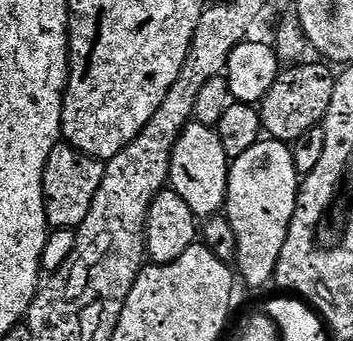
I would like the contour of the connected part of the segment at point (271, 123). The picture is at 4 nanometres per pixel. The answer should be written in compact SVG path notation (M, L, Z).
M297 63L286 71L278 72L277 81L271 87L271 91L267 91L267 95L259 102L259 112L261 114L262 130L272 140L283 141L286 143L295 143L305 133L313 128L320 126L327 115L327 107L331 107L331 95L335 84L335 73L328 64L309 65L310 63Z

